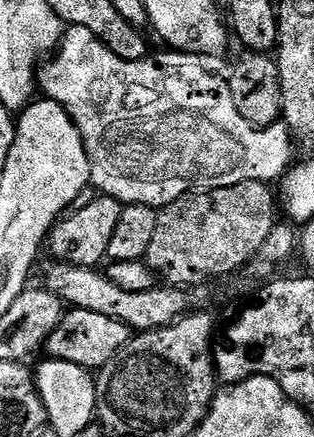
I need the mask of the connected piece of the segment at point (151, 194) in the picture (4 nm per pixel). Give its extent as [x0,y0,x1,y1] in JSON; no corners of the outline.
[37,26,296,208]

